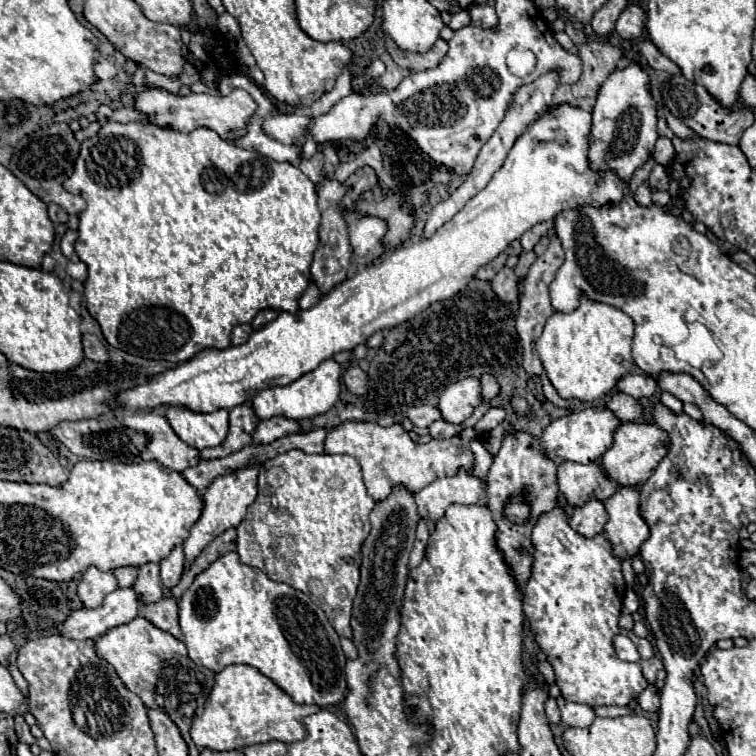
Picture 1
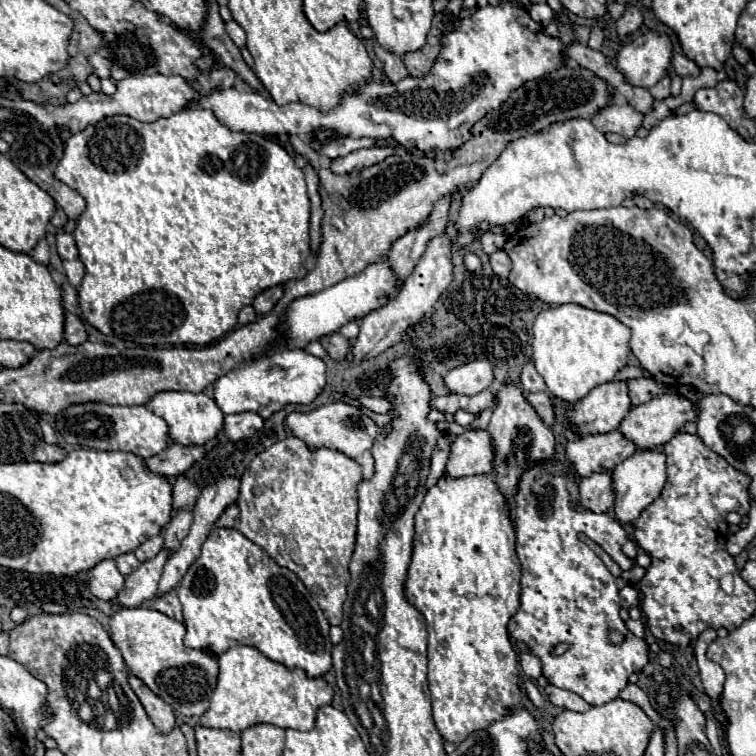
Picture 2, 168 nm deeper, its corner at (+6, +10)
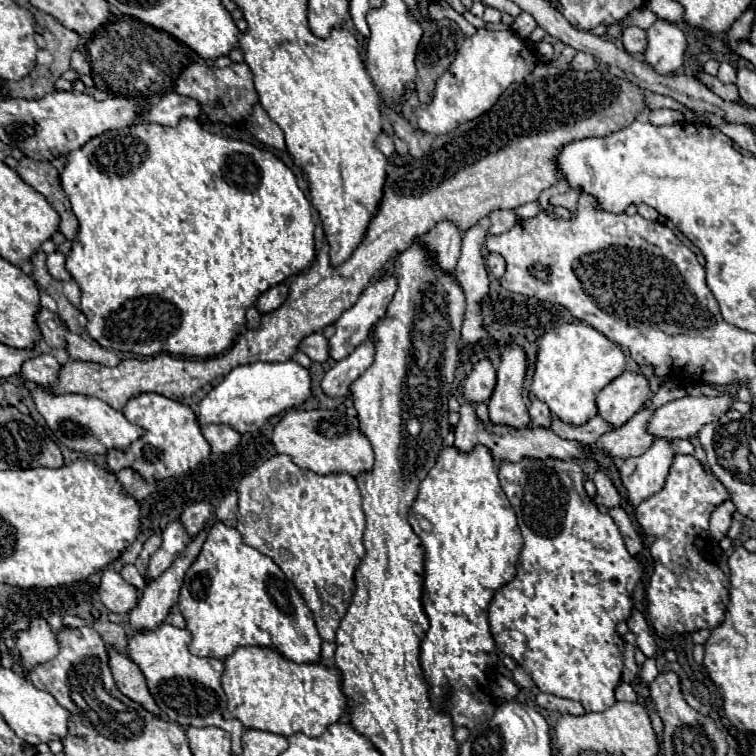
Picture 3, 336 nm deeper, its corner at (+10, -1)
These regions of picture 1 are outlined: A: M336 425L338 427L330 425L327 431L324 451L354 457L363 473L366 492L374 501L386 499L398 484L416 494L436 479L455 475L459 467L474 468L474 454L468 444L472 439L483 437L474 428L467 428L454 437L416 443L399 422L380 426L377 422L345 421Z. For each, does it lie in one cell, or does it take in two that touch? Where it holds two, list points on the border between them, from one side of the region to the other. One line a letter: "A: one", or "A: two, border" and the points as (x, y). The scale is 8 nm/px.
A: one

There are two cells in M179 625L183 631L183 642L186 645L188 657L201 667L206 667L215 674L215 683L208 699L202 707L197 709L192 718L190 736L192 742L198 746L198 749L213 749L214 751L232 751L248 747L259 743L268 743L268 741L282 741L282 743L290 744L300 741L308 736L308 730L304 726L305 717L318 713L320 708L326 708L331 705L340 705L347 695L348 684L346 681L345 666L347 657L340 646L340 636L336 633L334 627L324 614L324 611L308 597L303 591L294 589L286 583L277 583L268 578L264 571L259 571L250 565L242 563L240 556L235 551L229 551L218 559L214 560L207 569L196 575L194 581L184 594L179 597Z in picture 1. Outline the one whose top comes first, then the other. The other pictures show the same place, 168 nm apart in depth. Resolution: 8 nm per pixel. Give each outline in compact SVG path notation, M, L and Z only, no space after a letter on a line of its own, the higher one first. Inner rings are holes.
M229 551L222 556L218 556L218 559L214 560L207 569L204 569L204 571L196 575L190 587L179 597L178 608L179 625L184 634L183 642L186 645L188 657L197 665L210 669L214 674L229 667L229 665L252 665L252 667L256 667L260 673L272 679L274 683L277 683L277 685L280 686L283 691L286 691L296 703L319 705L320 708L326 708L331 705L334 706L335 704L340 705L347 695L349 691L345 673L347 657L345 657L344 651L340 646L340 636L338 636L338 633L336 633L336 630L332 627L324 611L322 611L322 609L320 609L320 607L318 607L318 605L316 605L316 603L314 603L303 591L294 589L294 587L290 587L290 585L286 585L286 583L272 581L264 571L260 572L259 569L242 563L237 552Z
M243 664L229 665L229 667L215 673L215 683L210 696L204 705L197 709L192 718L190 736L192 742L200 750L208 748L214 751L232 751L248 747L248 745L268 743L268 741L274 740L290 744L308 736L304 719L318 713L318 711L320 711L319 705L301 704L293 701L286 691L283 691L272 679L260 673L256 667Z

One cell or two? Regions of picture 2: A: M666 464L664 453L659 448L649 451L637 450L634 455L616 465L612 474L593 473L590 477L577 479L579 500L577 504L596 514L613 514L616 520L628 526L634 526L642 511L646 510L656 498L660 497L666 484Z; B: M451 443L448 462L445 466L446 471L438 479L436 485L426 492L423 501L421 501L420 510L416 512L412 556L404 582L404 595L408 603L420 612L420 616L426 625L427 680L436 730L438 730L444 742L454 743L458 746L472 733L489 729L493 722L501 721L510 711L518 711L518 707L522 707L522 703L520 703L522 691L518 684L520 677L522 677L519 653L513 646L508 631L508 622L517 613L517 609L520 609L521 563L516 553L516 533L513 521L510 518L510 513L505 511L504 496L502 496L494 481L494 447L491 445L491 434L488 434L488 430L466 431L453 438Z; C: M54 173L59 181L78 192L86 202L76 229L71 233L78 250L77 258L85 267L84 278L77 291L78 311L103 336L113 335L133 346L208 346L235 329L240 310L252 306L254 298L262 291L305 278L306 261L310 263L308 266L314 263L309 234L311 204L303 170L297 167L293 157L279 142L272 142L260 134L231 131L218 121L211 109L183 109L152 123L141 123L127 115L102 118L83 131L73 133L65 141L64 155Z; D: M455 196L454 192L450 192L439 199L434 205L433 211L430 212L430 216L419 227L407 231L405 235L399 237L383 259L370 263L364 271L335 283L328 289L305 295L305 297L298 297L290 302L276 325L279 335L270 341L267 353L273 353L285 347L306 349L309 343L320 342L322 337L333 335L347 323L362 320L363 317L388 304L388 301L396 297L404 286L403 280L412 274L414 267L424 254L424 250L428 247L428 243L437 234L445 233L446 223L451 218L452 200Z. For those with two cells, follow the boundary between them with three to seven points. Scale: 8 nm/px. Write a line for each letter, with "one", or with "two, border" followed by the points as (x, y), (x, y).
A: two, border (611, 474), (610, 488), (614, 495), (611, 507), (613, 513)
B: two, border (492, 475), (473, 474), (456, 478), (443, 476)
C: one
D: two, border (387, 255), (391, 267), (402, 280)

